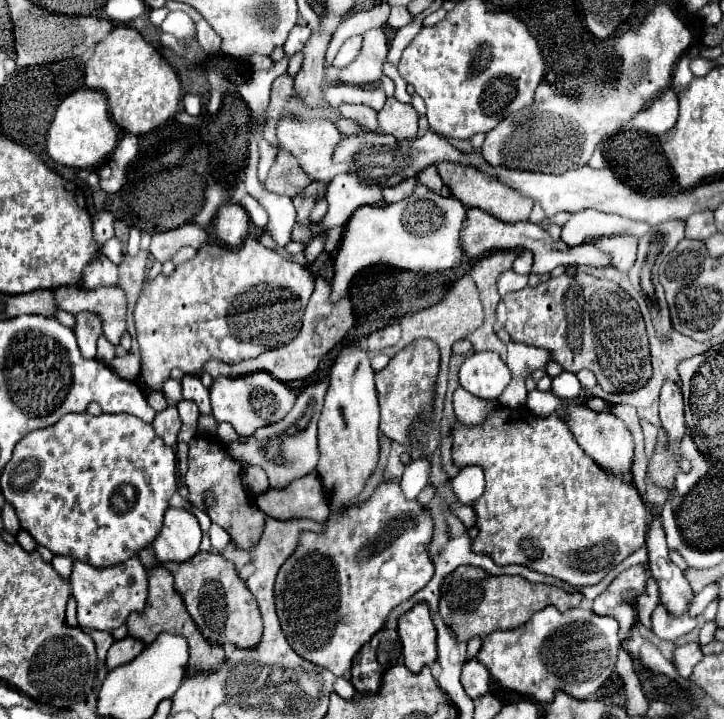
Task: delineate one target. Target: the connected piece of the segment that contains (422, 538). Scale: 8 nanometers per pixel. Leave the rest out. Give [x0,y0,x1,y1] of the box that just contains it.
[276,481,434,677]

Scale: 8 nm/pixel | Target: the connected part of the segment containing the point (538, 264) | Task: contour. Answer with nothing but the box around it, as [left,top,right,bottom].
[462,209,612,273]

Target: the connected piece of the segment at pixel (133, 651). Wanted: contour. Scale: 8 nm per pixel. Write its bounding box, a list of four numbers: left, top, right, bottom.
[106,637,144,669]

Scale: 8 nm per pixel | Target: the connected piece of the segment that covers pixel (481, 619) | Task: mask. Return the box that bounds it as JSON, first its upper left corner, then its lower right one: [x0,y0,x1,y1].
[440,567,582,643]

